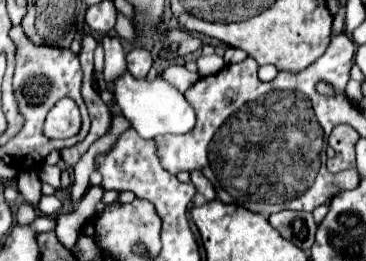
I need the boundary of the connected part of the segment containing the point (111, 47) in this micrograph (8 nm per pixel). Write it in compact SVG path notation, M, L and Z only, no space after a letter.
M104 35L102 47L106 51L106 63L103 67L103 75L106 81L107 89L113 93L113 82L126 73L126 55L122 49L122 43L118 37Z

